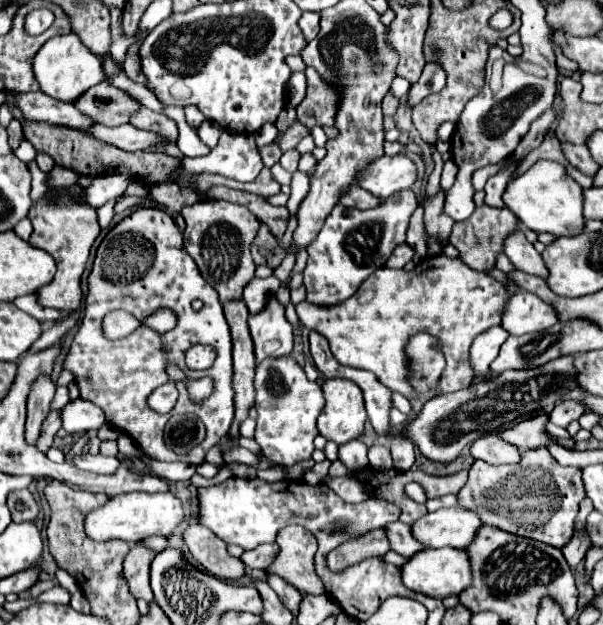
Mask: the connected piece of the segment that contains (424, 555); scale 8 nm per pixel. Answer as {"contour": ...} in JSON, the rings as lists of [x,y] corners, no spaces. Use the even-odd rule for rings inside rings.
{"contour":[[[426,548],[414,554],[404,566],[402,566],[402,582],[406,588],[434,596],[434,598],[444,598],[450,594],[460,594],[466,586],[470,586],[470,562],[468,554],[458,548]]]}

